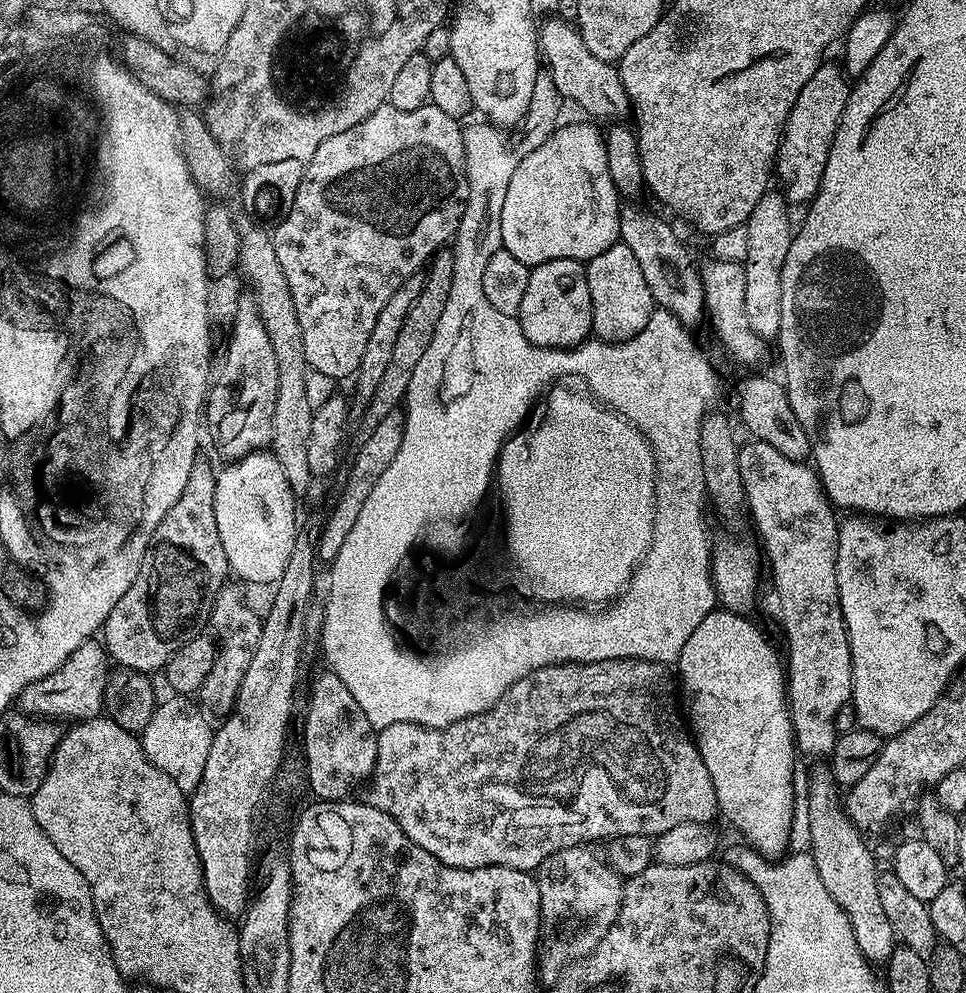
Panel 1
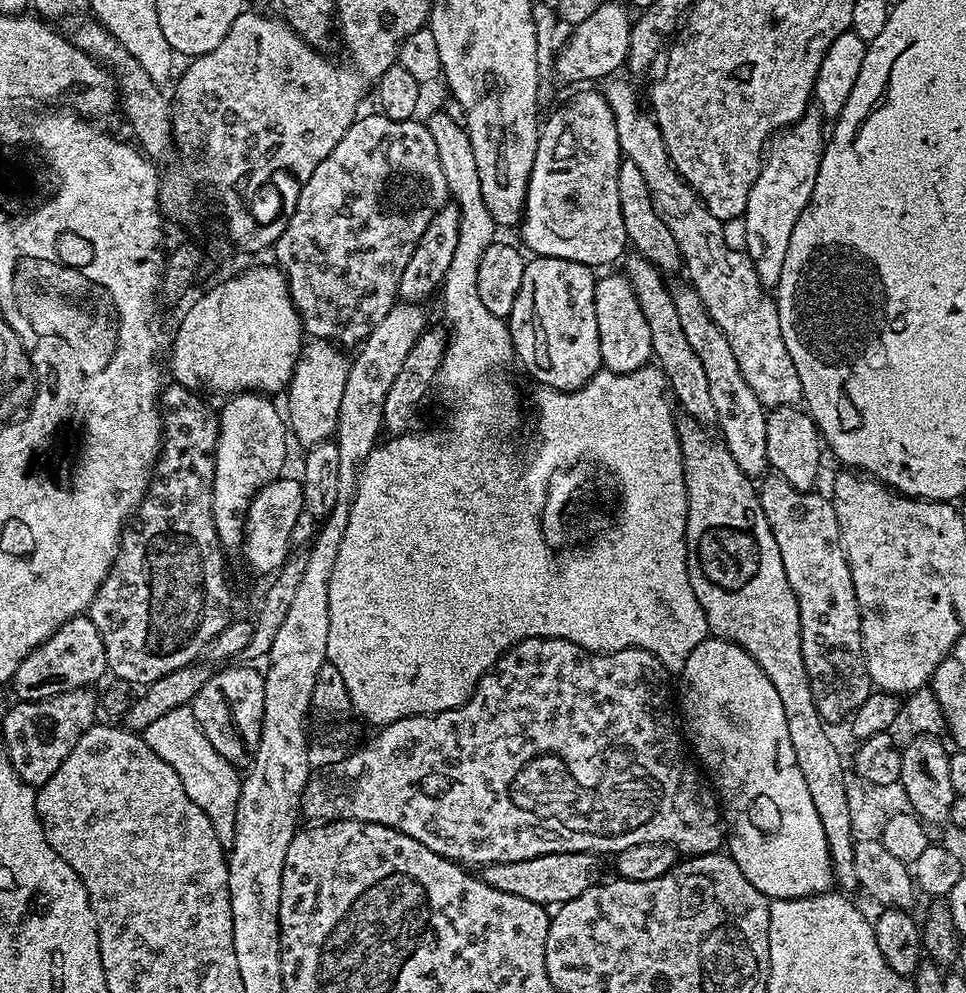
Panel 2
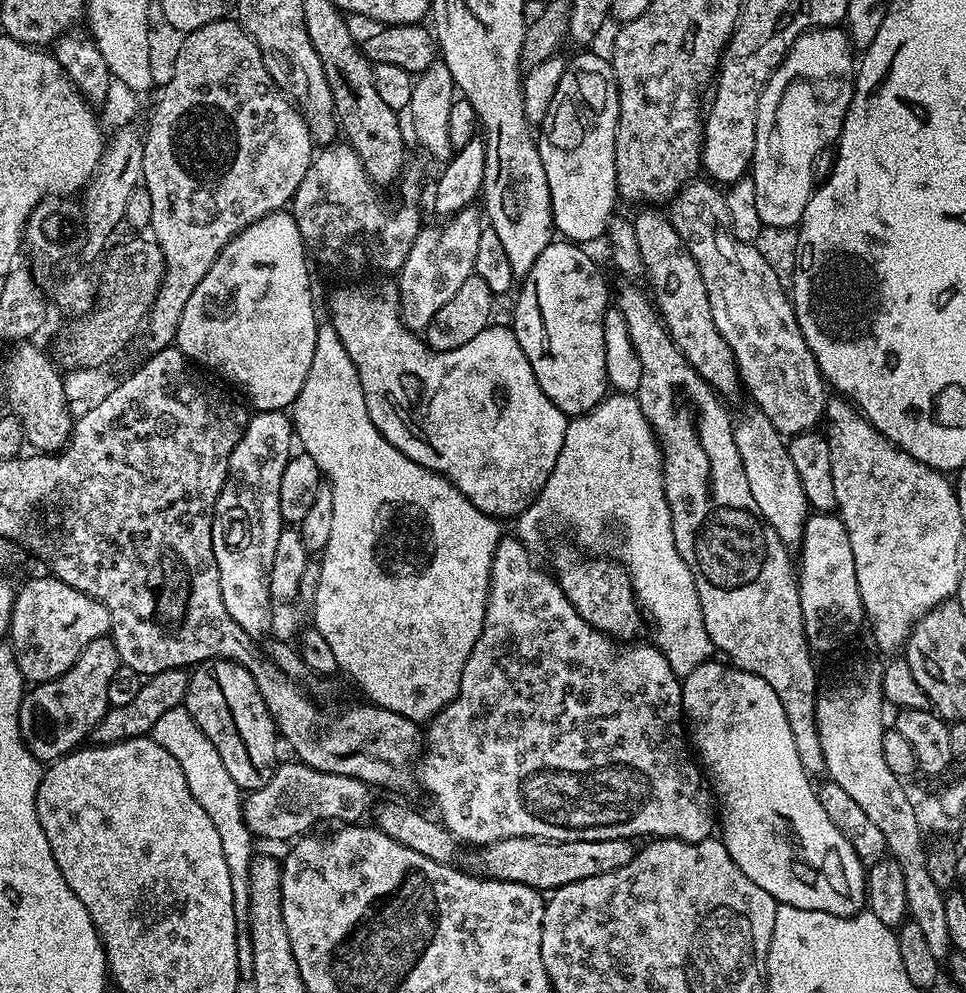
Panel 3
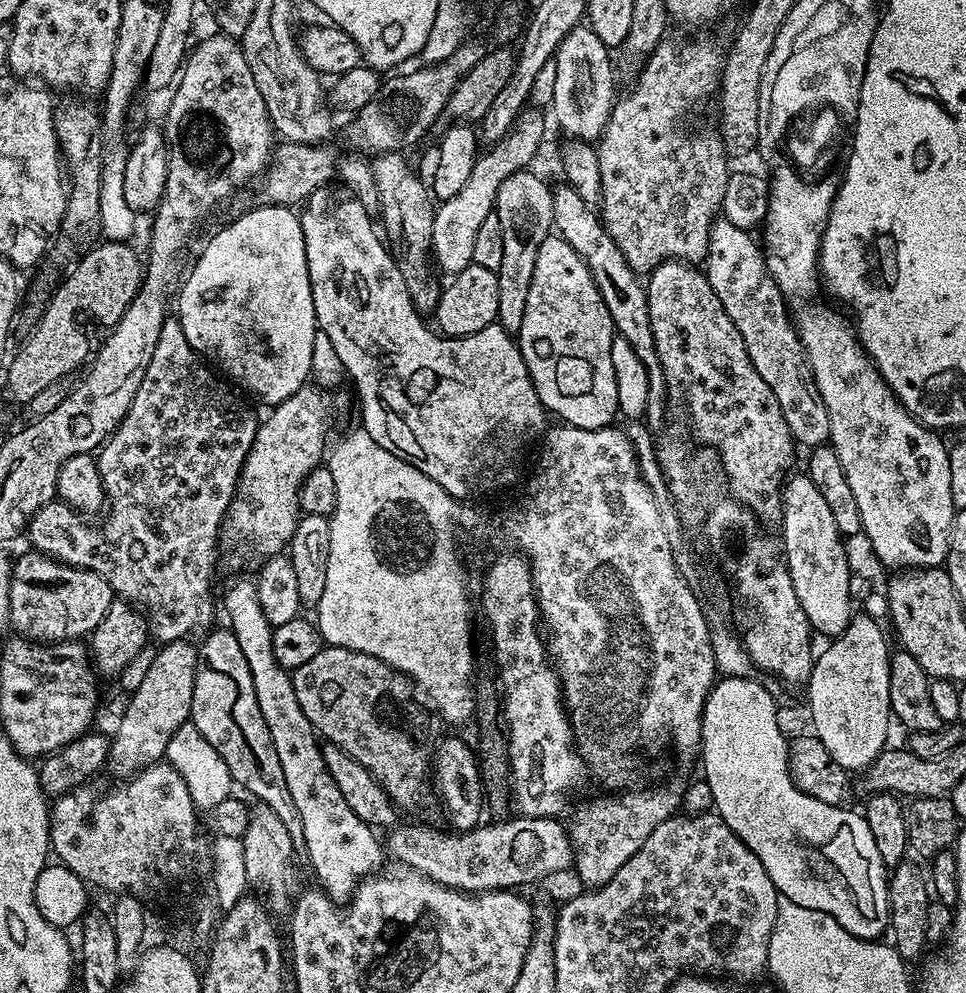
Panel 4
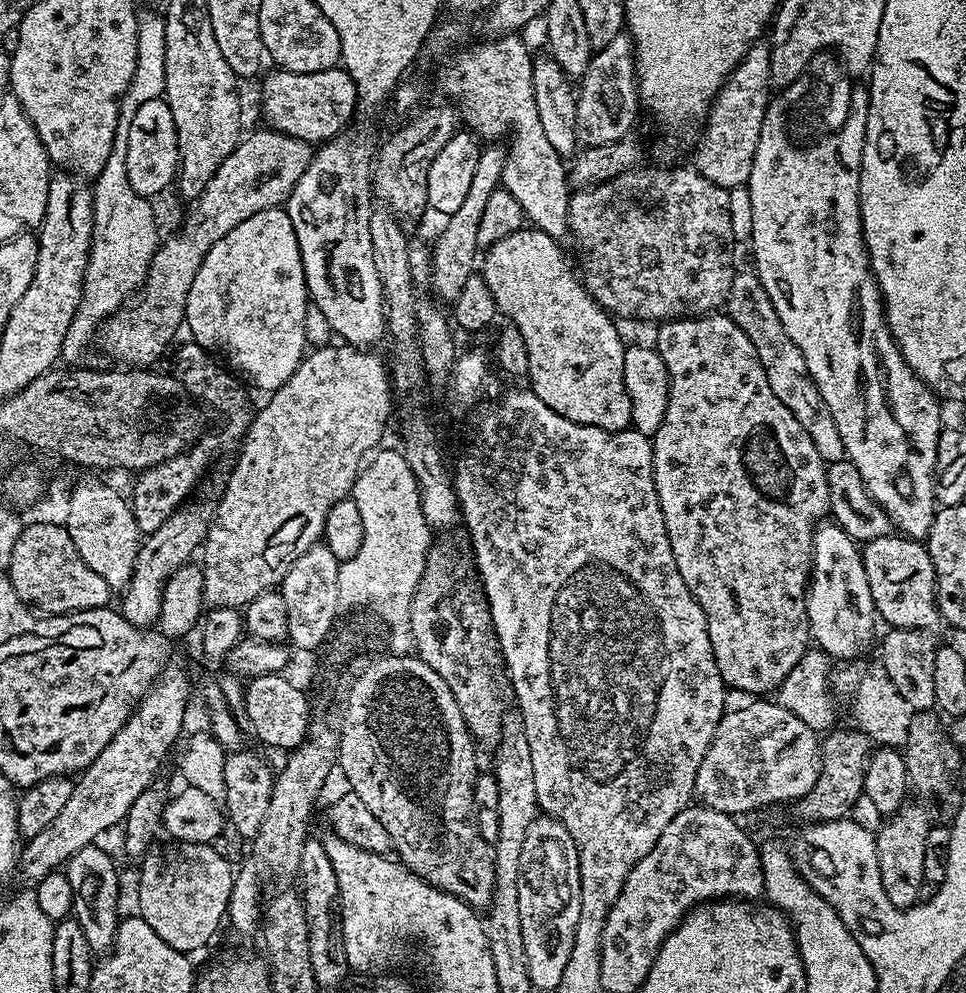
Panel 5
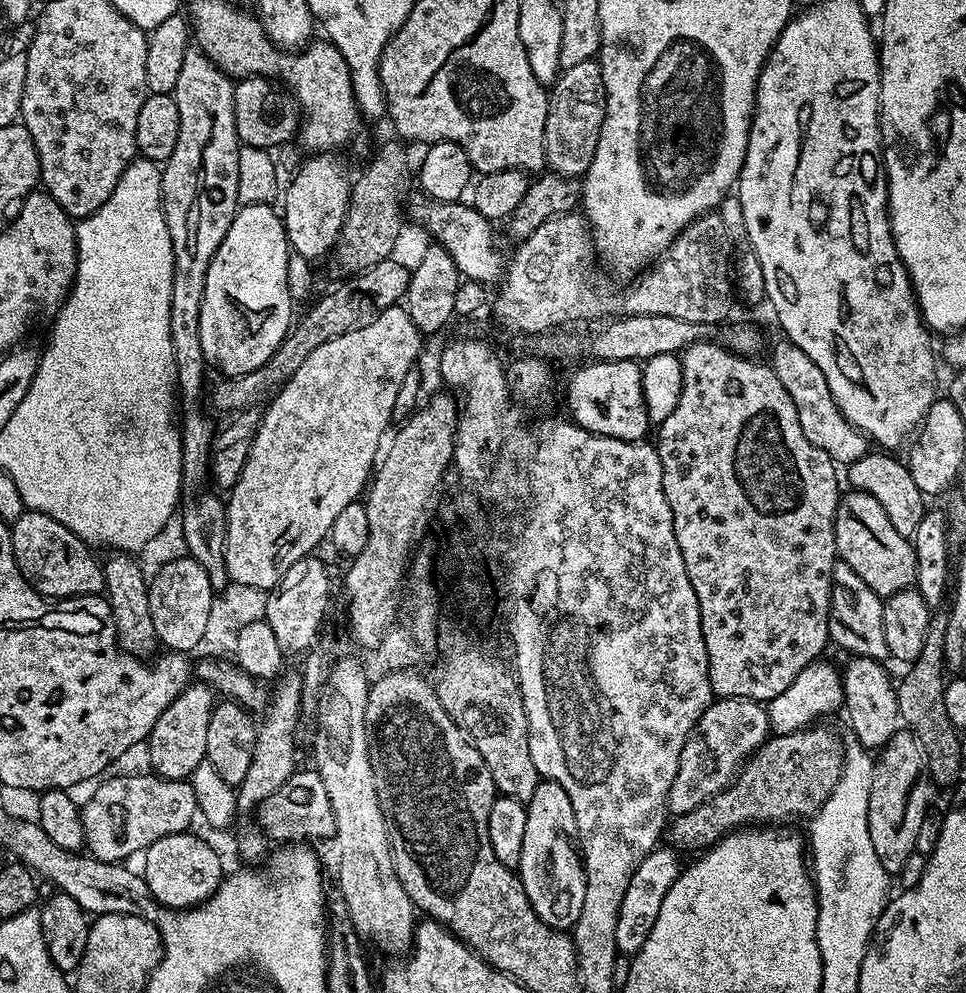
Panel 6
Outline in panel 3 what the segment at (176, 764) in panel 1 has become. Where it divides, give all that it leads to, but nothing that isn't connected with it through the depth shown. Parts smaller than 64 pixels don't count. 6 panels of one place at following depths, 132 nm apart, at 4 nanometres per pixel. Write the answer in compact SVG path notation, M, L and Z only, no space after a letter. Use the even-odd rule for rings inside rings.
M181 706L166 710L158 722L154 722L150 733L152 740L166 750L166 754L174 757L174 762L182 766L182 774L186 774L186 786L190 786L190 794L198 798L198 806L206 810L210 822L218 829L218 838L222 841L222 854L226 854L226 867L230 870L230 887L234 890L234 918L236 919L236 945L240 959L241 973L252 971L252 935L248 929L248 879L250 866L254 859L252 843L254 837L244 821L244 805L242 790L230 778L218 750L214 750L214 742L202 734L198 722L190 715L187 708Z

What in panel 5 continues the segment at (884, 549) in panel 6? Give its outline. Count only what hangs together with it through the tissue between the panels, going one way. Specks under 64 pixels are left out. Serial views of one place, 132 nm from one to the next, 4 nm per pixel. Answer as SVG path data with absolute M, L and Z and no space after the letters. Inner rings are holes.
M885 534L879 536L877 540L867 541L862 548L864 565L866 566L866 582L870 582L870 598L874 598L874 606L876 607L877 617L879 617L883 623L885 620L885 625L893 628L922 628L925 630L935 629L935 624L939 625L941 623L941 618L940 611L936 605L936 575L934 574L934 562L930 562L930 554L928 553L928 549L923 543L921 543L921 541L905 538L900 534L895 534L896 536L892 535L893 534Z

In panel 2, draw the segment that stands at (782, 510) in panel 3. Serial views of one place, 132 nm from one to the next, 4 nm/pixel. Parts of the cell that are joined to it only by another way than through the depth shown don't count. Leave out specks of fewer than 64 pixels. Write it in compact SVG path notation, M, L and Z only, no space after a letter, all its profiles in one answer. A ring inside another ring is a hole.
M683 283L671 289L674 310L686 334L686 342L690 342L690 350L698 354L702 370L706 370L706 383L710 386L710 399L716 411L715 423L720 424L722 443L728 447L734 462L738 462L738 466L749 478L763 477L769 467L766 454L768 412L754 390L750 390L750 382L742 378L742 370L738 370L738 362L734 362L734 350L730 350L730 342L726 342L726 334L722 334L720 327L712 321L702 298L698 298L691 283Z

